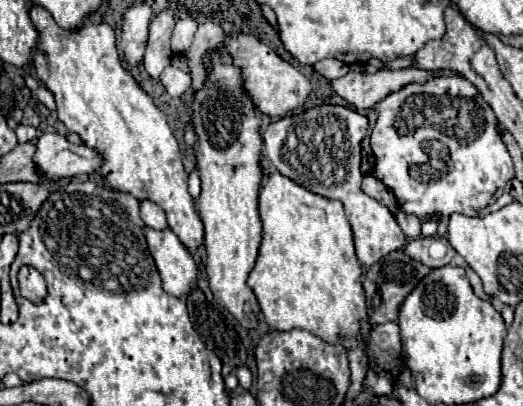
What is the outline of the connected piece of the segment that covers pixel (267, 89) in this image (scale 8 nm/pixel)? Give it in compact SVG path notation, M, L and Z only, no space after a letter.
M230 36L224 42L224 50L232 54L234 64L242 68L244 74L244 86L248 94L254 98L258 110L270 118L282 118L292 114L296 108L302 108L312 92L310 80L300 74L292 64L284 62L272 48L268 48L264 42L256 40L254 36Z

